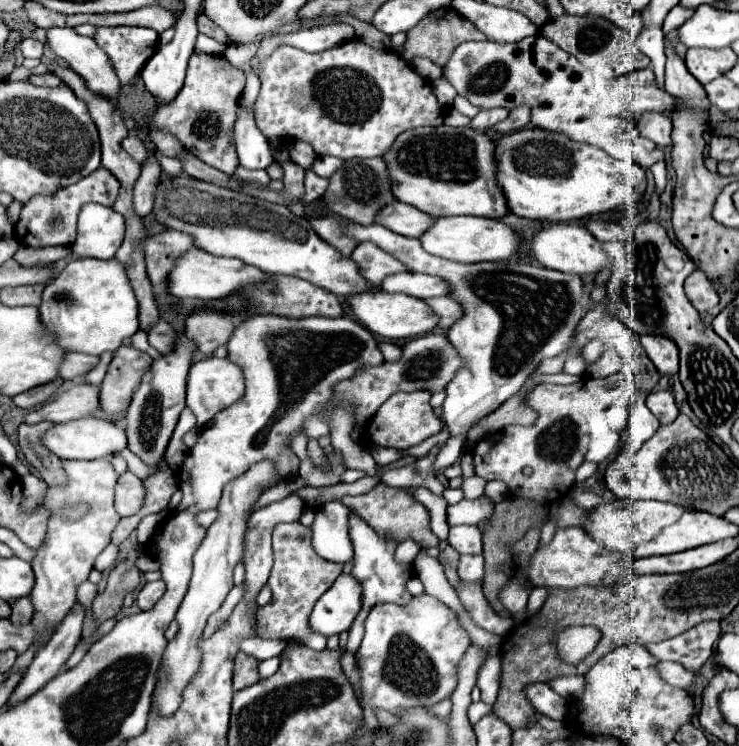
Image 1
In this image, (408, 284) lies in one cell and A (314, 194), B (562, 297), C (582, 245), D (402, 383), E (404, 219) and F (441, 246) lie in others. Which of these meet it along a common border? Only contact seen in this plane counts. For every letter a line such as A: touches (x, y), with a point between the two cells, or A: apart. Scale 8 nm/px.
A: apart
B: touches (433, 275)
C: apart
D: apart
E: apart
F: apart

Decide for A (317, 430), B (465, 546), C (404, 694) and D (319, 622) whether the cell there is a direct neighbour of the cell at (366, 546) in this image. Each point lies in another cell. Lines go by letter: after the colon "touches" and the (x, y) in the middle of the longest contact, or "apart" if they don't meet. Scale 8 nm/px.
A: apart
B: apart
C: touches (368, 614)
D: touches (361, 598)

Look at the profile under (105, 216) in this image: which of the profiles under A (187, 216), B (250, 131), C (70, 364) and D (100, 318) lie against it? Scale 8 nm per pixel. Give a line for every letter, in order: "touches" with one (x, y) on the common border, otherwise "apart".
A: apart
B: apart
C: apart
D: touches (93, 257)

